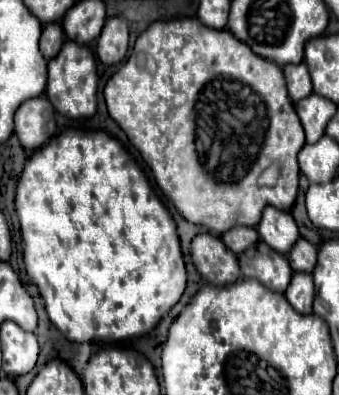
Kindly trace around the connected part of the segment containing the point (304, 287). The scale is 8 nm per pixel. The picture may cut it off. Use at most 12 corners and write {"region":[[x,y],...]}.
{"region":[[295,272],[285,298],[301,314],[311,314],[313,276]]}

